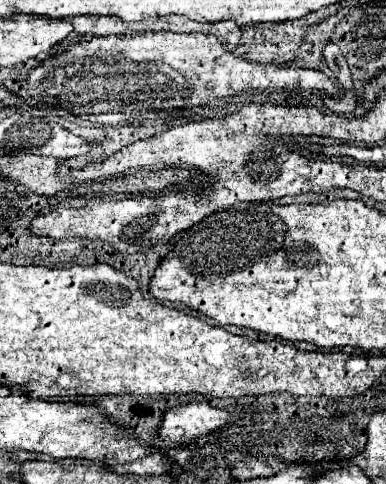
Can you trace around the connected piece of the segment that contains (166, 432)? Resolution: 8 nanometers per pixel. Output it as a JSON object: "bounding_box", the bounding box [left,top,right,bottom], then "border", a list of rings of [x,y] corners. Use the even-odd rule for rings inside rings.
{"bounding_box":[159,402,241,444],"border":[[[207,402],[181,404],[181,406],[175,406],[169,412],[165,412],[159,436],[181,444],[181,442],[197,438],[201,434],[209,434],[209,432],[225,426],[229,416],[239,418],[241,414],[229,414],[227,410],[213,408]]]}

